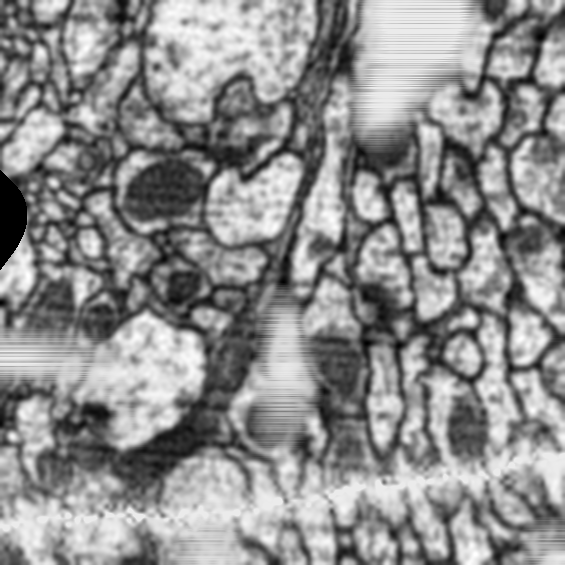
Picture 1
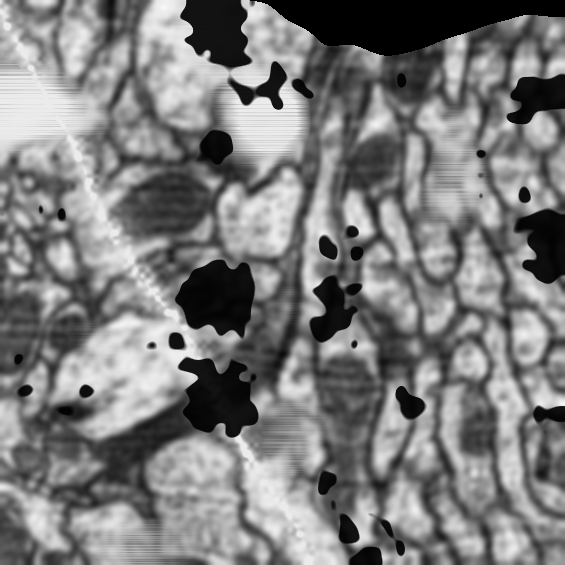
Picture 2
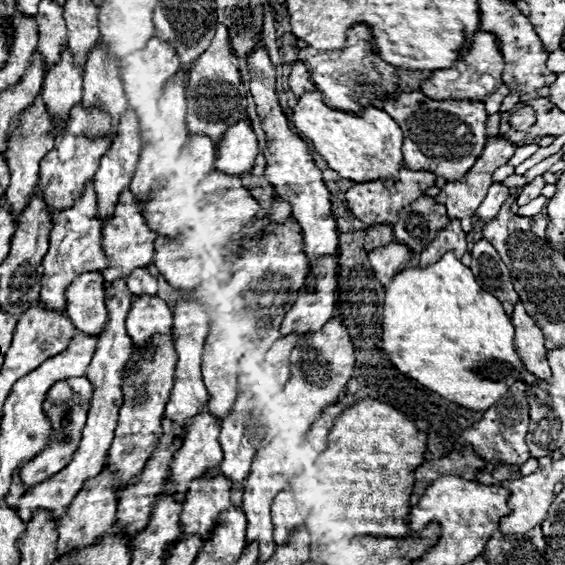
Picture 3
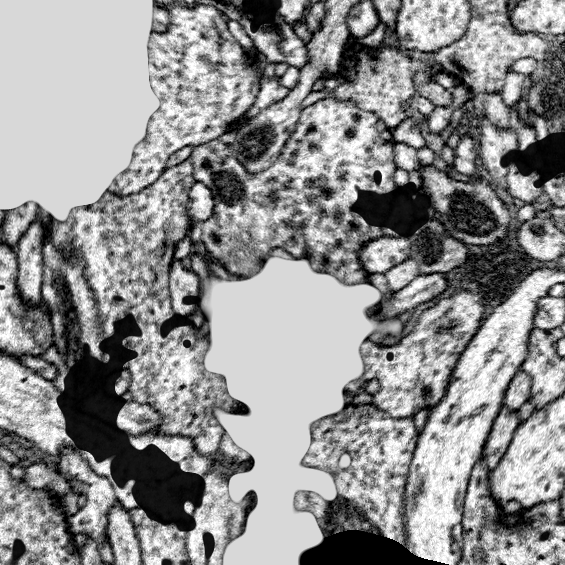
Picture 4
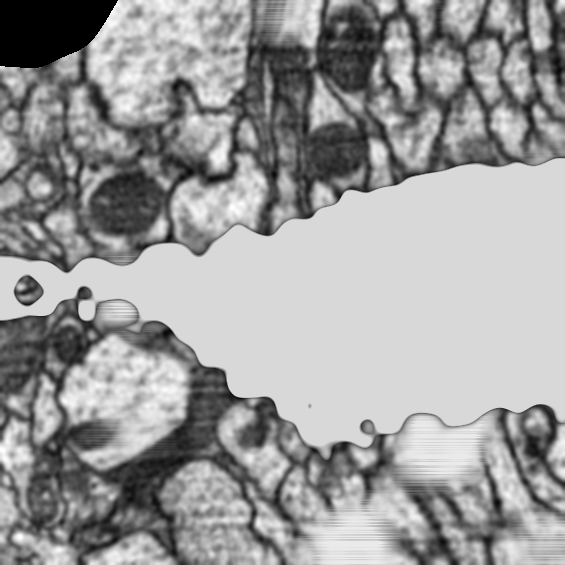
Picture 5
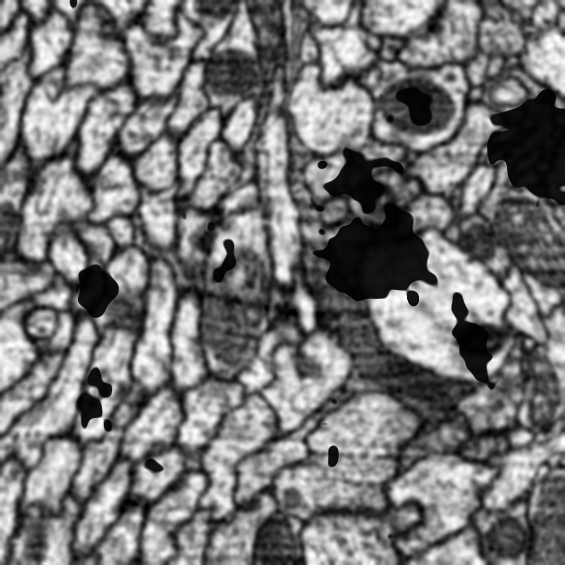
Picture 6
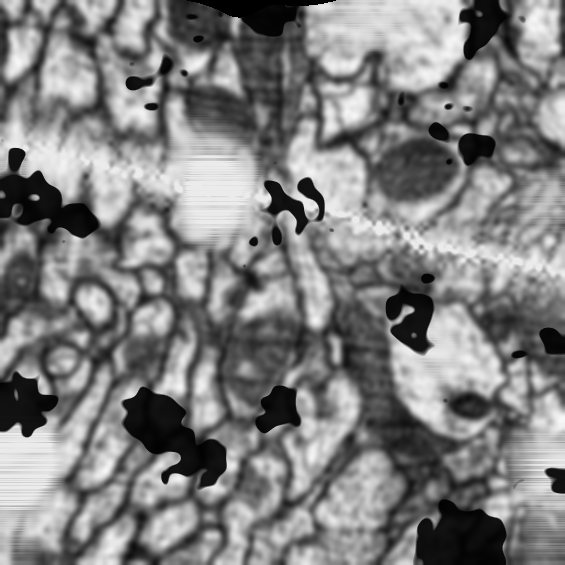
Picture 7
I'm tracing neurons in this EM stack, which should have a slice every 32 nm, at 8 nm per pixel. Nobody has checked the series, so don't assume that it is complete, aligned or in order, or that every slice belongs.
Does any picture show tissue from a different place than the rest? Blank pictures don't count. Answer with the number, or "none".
4

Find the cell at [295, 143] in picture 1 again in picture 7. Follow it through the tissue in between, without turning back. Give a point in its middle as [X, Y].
[307, 102]

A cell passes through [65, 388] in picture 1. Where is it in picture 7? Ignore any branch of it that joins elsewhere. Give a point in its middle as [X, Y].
[514, 396]

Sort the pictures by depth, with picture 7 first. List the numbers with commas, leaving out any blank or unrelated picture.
7, 6, 5, 3, 2, 1

